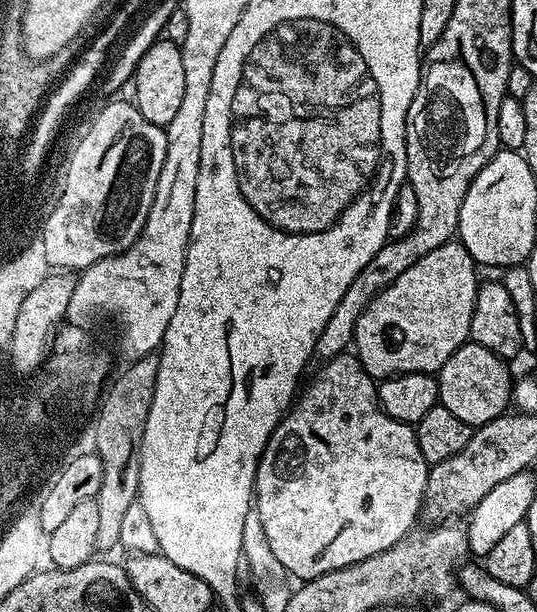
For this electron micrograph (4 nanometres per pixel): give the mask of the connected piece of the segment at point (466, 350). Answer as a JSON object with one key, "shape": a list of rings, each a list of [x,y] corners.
{"shape":[[[467,342],[444,362],[444,366],[436,373],[438,381],[438,402],[443,404],[460,422],[470,425],[471,429],[480,427],[503,415],[512,404],[512,379],[510,368],[505,359],[492,350],[484,350],[484,346]]]}

